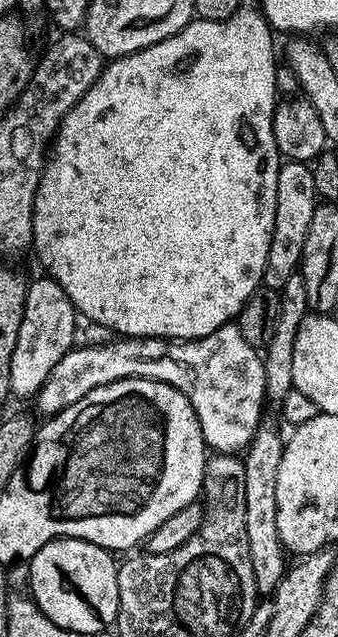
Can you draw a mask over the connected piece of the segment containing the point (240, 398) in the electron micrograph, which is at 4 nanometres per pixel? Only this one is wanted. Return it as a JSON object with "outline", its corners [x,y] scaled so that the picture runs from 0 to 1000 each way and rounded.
{"outline":[[[698,509],[654,512],[612,527],[556,534],[361,529],[299,543],[240,540],[201,549],[186,565],[151,578],[151,590],[139,590],[127,609],[104,620],[104,633],[133,653],[154,653],[246,628],[257,615],[305,609],[305,603],[367,593],[470,597],[530,609],[530,615],[553,622],[621,708],[698,714],[722,708],[754,684],[790,637],[775,564],[763,545],[719,534],[719,521],[707,521]]]}

